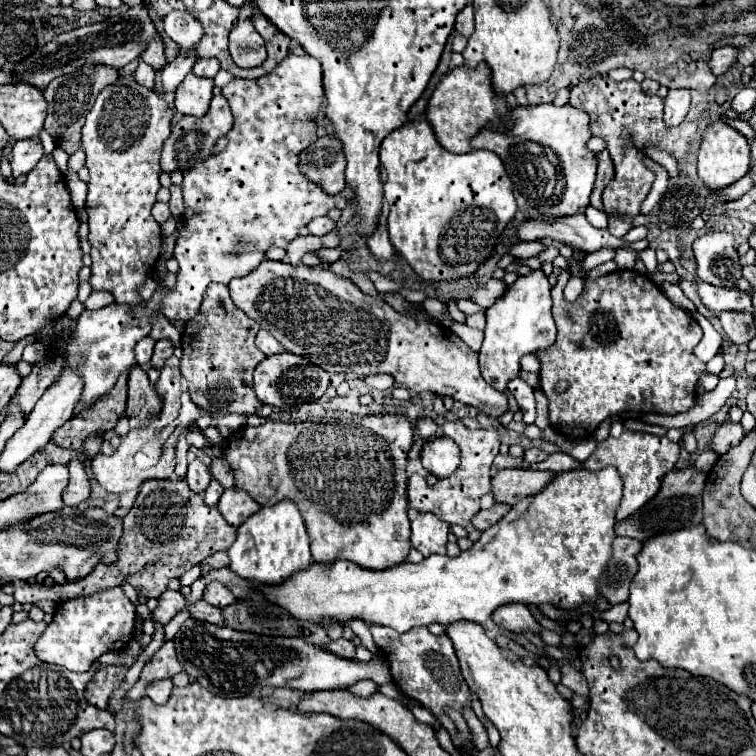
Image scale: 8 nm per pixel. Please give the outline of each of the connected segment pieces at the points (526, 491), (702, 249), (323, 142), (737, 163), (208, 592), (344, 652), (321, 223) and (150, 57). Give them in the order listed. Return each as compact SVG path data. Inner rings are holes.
M500 470L492 478L492 492L496 502L508 502L512 506L526 496L542 492L554 476L556 472L552 470Z
M708 232L694 240L692 250L698 264L696 276L702 282L722 288L736 288L736 282L742 278L742 266L732 234Z
M320 136L300 152L300 172L326 194L338 194L344 184L344 154L334 136Z
M716 120L704 132L700 150L698 150L698 176L708 190L724 190L736 180L740 180L750 170L750 146L746 138L730 128L726 122Z
M210 582L210 584L206 586L206 590L204 590L204 600L206 600L208 604L218 606L218 608L236 602L236 598L232 596L232 592L230 592L224 584L220 584L220 582Z
M338 638L338 640L332 640L330 644L326 644L324 648L336 652L338 656L348 656L348 658L354 658L354 644L350 640L344 640L344 638Z
M328 216L314 218L314 220L308 224L308 232L314 234L314 236L324 236L324 234L328 234L332 228L334 228L334 222L332 222Z
M158 34L148 42L148 48L142 52L140 58L142 58L144 62L148 62L152 68L164 68L164 66L166 66L164 46L162 46L162 40L160 40Z

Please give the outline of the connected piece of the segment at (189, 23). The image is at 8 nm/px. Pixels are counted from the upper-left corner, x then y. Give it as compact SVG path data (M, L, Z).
M170 12L164 18L164 32L178 42L180 48L192 48L192 44L202 36L200 22L188 12Z

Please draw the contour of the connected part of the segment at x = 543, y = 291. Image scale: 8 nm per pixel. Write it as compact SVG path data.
M532 270L528 276L520 276L510 288L508 296L502 296L492 308L486 310L486 330L480 350L480 372L482 378L500 392L506 390L508 382L520 374L520 358L536 354L552 346L556 338L556 326L550 314L552 298L550 284L542 270Z

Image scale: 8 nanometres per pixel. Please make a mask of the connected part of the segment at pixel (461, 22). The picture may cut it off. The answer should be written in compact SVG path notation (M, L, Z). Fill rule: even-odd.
M468 4L458 16L456 16L456 32L460 32L460 34L464 34L466 38L474 32L474 8L472 8L472 4Z

